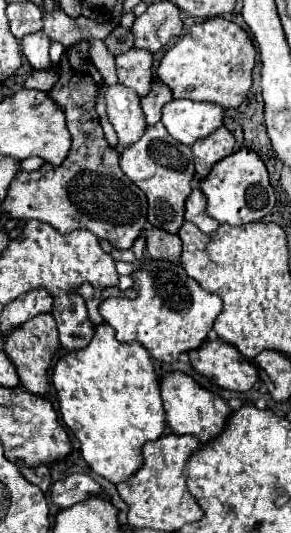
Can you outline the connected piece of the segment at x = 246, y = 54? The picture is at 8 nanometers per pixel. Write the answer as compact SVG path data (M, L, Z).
M211 17L195 23L161 59L155 77L163 81L175 99L209 101L225 109L239 107L251 87L251 69L255 65L255 47L249 35L233 21Z

